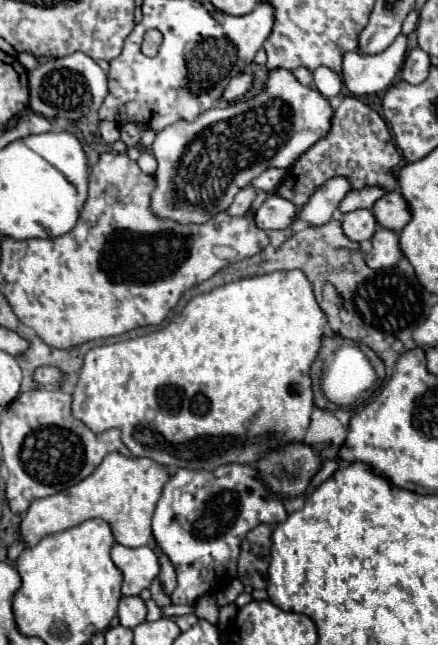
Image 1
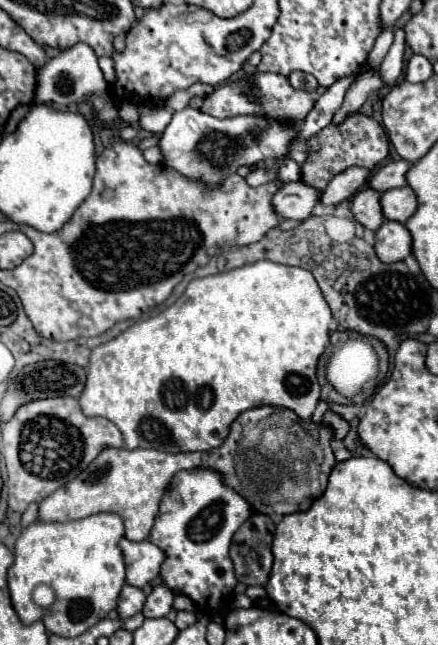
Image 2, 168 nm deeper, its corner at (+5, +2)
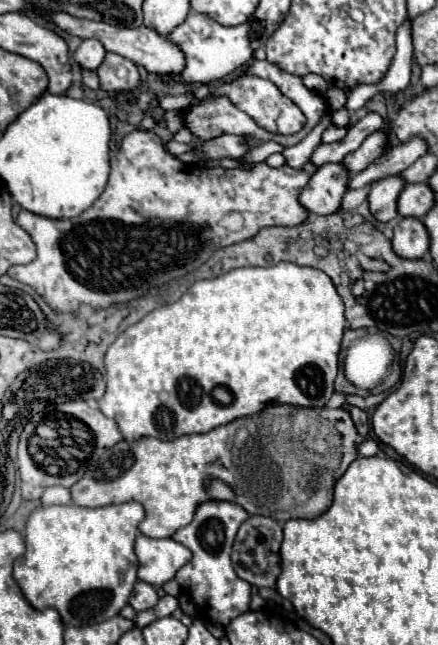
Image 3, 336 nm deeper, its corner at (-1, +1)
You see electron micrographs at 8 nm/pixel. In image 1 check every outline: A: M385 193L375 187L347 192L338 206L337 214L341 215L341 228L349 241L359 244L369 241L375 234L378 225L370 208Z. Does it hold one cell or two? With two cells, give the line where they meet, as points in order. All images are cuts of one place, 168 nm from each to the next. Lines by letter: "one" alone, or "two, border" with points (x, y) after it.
A: two, border (369, 209), (353, 209), (341, 215)

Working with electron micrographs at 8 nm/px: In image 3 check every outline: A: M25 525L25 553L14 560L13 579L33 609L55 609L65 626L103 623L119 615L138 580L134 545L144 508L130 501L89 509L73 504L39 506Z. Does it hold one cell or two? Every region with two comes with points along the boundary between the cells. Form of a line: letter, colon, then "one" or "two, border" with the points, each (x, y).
A: one

